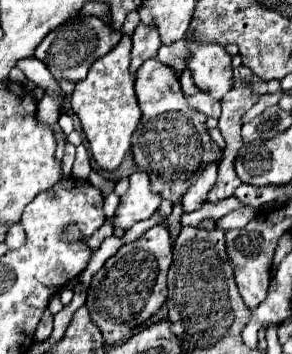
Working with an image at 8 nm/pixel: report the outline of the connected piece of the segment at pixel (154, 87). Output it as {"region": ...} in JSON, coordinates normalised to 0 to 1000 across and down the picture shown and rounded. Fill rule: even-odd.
{"region":[[[500,169],[466,203],[466,271],[486,305],[486,339],[452,379],[452,441],[466,469],[507,492],[514,531],[589,576],[671,514],[678,492],[719,463],[760,452],[760,424],[726,401],[705,362],[705,328],[644,299],[610,215],[541,169]]]}

